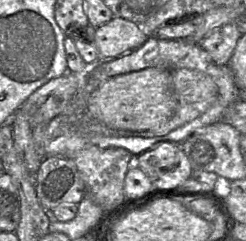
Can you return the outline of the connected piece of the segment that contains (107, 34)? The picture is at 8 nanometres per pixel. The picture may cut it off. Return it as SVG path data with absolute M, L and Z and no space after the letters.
M114 17L96 28L99 60L111 60L141 47L149 38L139 25Z

